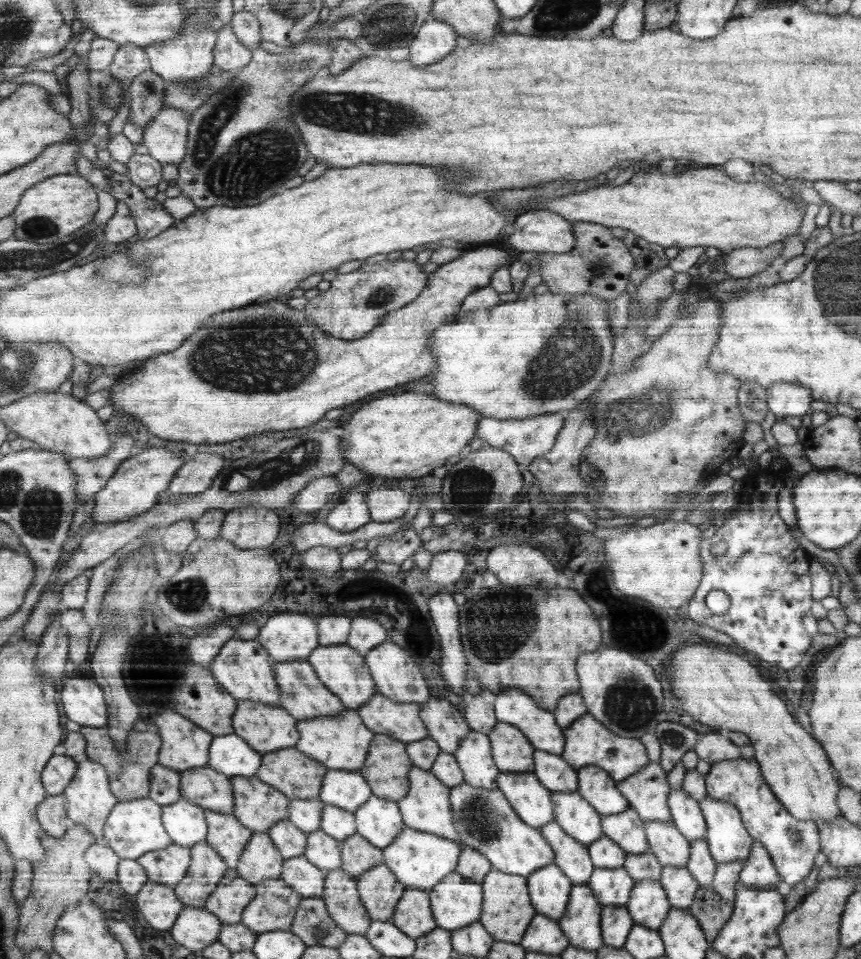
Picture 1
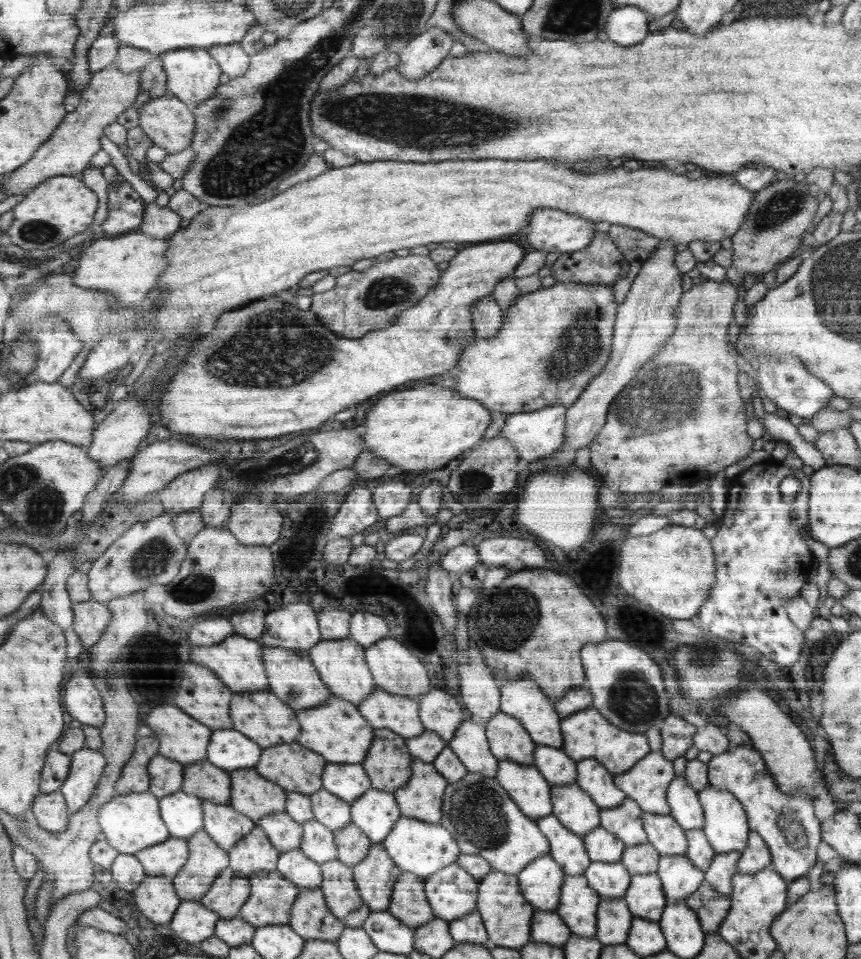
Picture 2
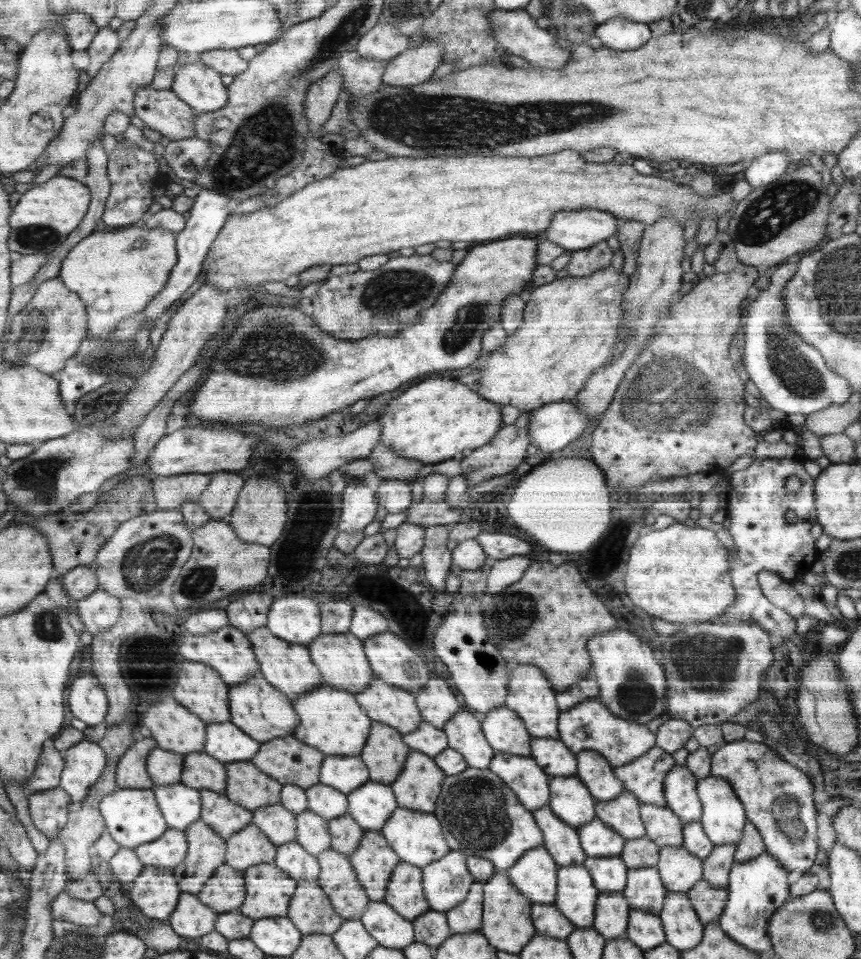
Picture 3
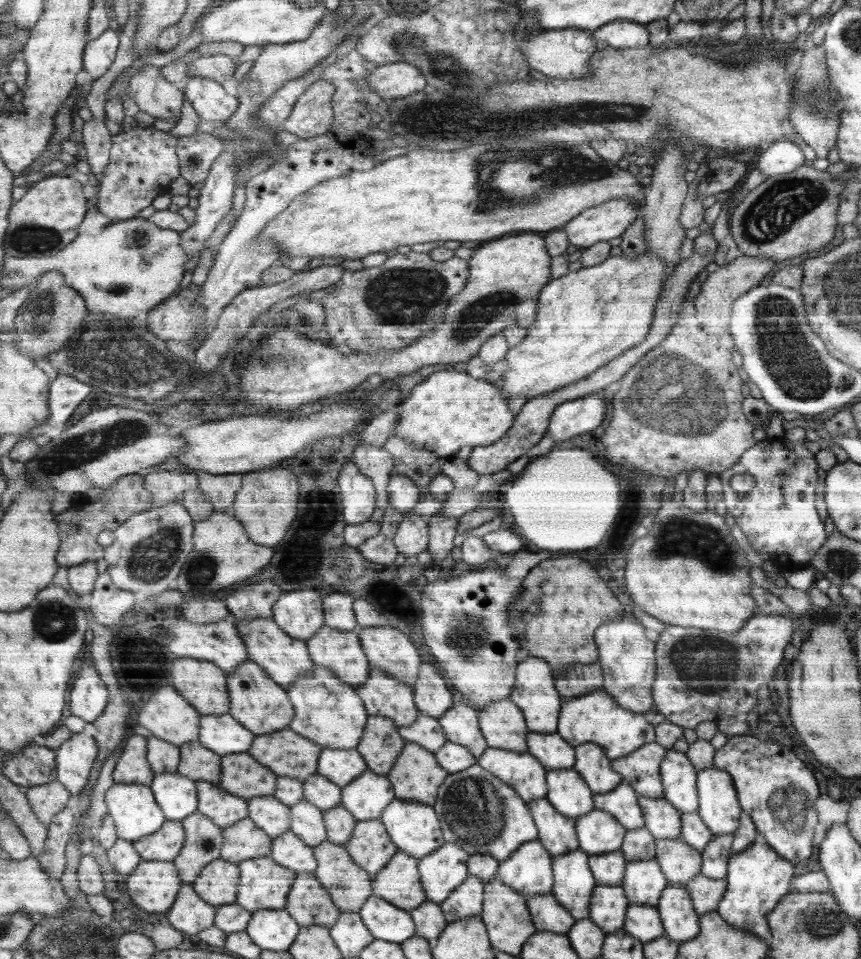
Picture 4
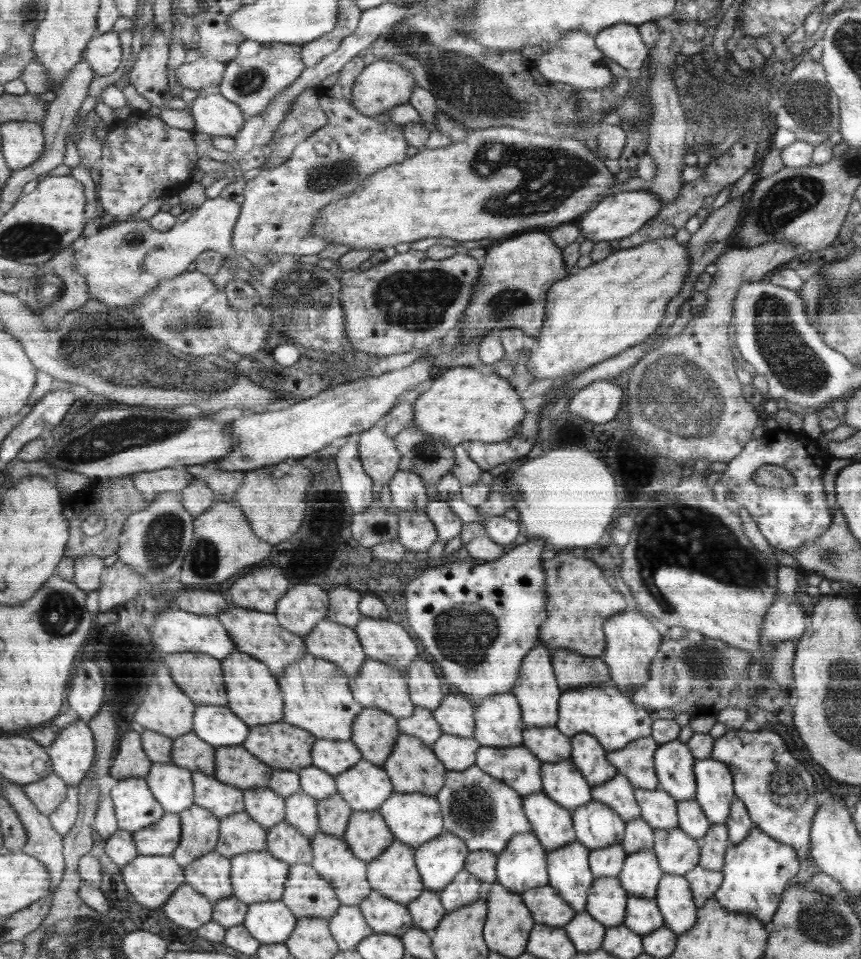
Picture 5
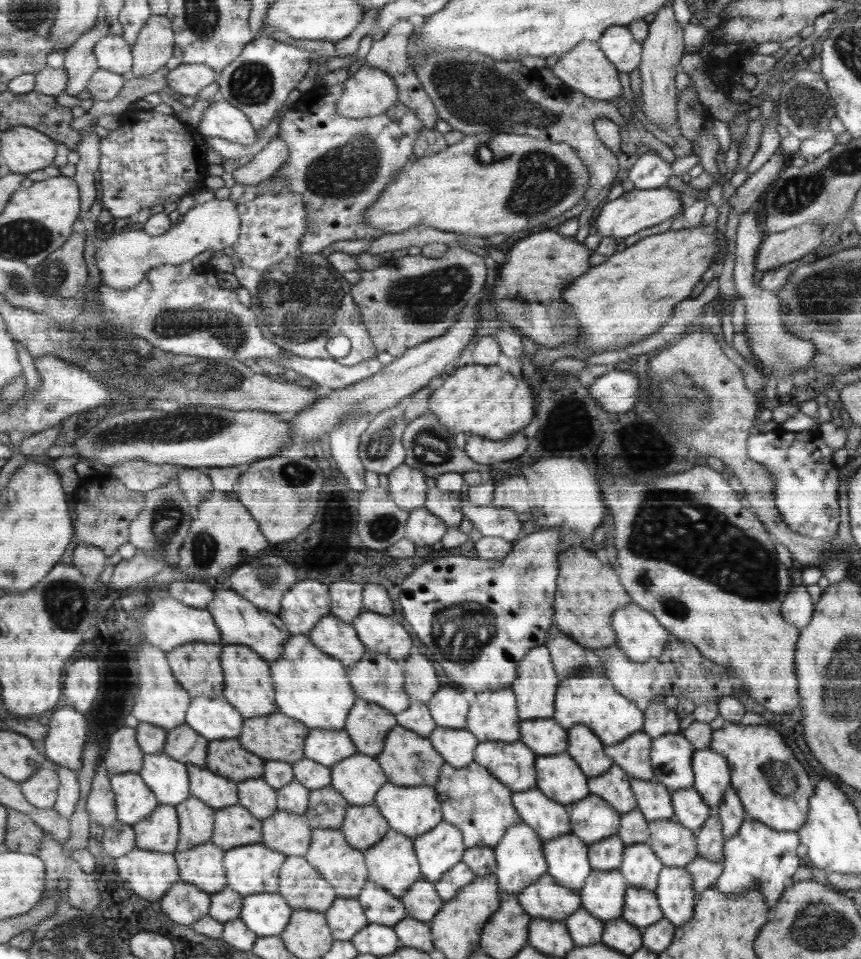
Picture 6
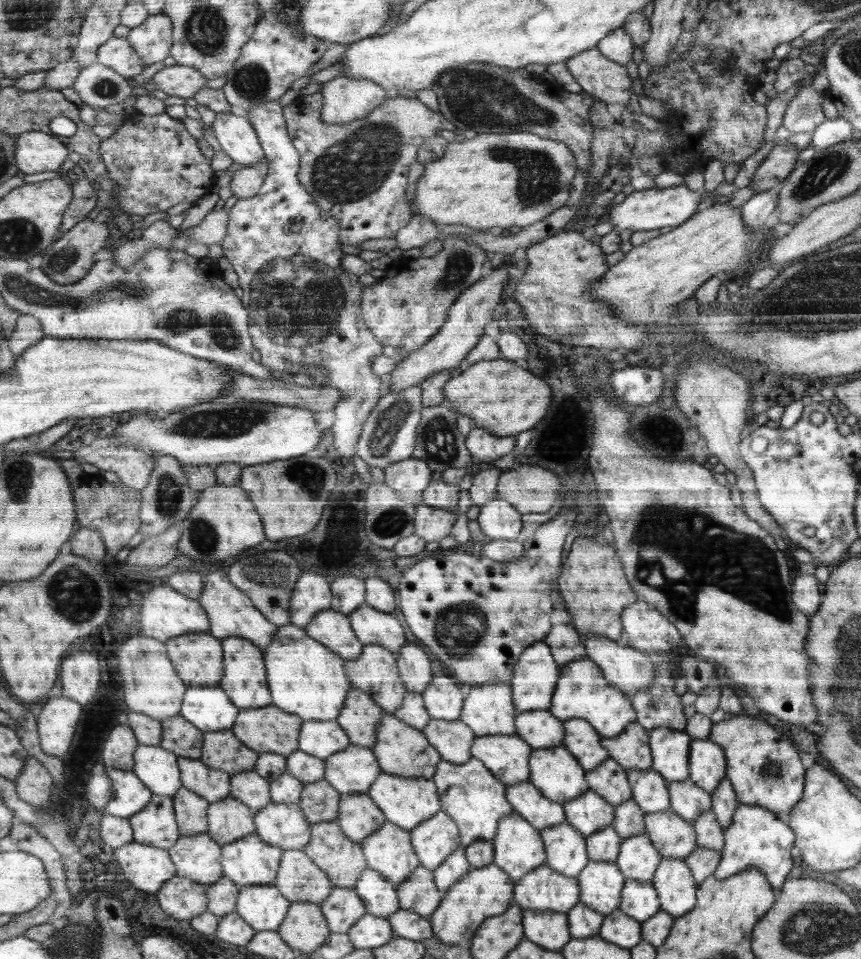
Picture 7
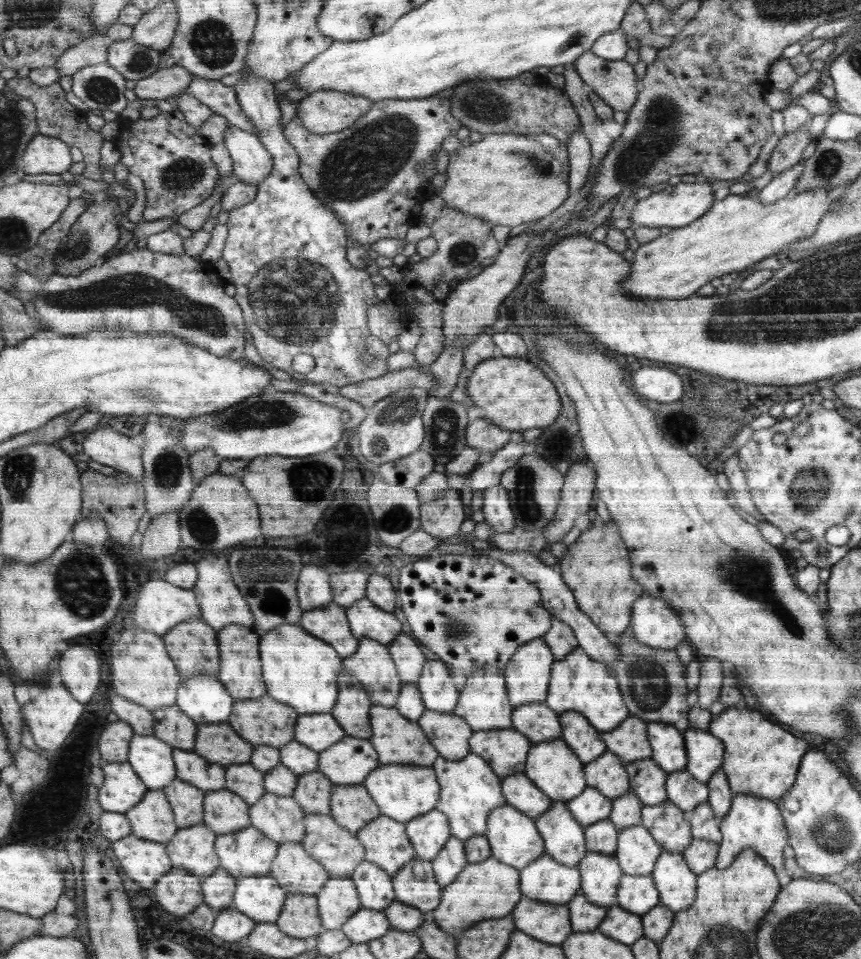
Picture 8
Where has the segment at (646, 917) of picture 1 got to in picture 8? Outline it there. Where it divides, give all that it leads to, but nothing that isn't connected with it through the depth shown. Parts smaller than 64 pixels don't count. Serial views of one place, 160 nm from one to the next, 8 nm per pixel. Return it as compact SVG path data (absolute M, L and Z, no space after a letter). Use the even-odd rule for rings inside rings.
M642 824L620 830L614 856L627 875L650 875L664 849Z

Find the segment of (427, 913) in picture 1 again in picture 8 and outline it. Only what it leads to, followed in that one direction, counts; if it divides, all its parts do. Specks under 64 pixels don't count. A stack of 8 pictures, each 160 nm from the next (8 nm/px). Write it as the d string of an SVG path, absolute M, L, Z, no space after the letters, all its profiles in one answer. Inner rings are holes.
M381 816L355 834L366 847L366 861L385 869L391 876L417 857L406 824Z

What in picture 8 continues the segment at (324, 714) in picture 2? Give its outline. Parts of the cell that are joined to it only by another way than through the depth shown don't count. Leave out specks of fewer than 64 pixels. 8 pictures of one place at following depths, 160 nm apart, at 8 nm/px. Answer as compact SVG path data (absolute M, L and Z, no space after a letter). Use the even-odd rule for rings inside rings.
M298 623L282 624L260 637L260 657L268 694L274 700L297 709L301 715L332 712L338 696L336 677L344 668L337 649L306 632Z

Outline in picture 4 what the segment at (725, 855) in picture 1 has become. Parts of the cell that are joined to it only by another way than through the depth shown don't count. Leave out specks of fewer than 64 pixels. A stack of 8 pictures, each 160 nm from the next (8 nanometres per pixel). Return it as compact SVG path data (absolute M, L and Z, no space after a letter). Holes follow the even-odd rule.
M714 766L705 769L697 776L697 791L700 793L697 813L714 835L733 833L743 811L732 777Z

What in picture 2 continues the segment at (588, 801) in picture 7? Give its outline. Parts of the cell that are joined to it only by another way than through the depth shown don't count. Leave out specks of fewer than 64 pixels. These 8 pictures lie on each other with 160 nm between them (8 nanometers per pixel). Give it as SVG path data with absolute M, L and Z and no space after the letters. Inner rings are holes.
M602 827L584 835L585 848L592 862L615 863L624 858L625 841L618 840L613 832Z

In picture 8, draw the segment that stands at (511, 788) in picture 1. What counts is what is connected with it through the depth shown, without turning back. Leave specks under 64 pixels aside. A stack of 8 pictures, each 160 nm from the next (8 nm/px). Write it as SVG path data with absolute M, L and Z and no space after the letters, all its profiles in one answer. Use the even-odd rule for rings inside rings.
M516 729L474 731L469 739L472 754L484 757L493 772L502 780L525 771L530 739Z

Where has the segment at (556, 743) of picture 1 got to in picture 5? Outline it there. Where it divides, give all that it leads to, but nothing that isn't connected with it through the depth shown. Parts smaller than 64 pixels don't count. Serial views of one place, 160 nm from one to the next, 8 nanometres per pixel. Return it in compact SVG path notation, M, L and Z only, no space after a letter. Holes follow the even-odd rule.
M544 644L534 648L530 656L526 656L526 664L522 664L522 680L518 680L518 684L514 683L514 688L514 696L521 701L523 716L528 728L556 726L560 718L560 698L564 692L558 686L550 650Z

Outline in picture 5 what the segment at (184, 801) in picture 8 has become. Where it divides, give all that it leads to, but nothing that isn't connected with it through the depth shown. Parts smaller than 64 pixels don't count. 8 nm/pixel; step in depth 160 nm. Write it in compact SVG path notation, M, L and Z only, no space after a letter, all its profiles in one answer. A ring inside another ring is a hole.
M196 802L178 816L182 816L181 822L186 824L186 832L181 832L182 848L177 848L178 852L172 855L182 868L186 868L202 855L216 850L220 840L220 818Z

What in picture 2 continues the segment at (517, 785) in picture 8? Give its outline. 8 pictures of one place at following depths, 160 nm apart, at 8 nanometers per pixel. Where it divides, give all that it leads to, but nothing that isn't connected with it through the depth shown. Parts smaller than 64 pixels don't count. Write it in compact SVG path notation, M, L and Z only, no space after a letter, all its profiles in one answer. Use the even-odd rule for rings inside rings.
M553 815L536 822L549 839L550 856L561 865L566 876L584 875L592 862L585 848L584 837L567 829Z

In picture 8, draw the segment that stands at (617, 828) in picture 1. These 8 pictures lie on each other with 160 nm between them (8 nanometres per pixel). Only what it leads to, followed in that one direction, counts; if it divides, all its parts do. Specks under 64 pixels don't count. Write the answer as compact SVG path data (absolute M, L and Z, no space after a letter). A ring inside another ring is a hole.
M607 750L600 759L586 764L586 781L590 788L600 790L613 800L632 790L632 778L626 776L627 771L621 758Z

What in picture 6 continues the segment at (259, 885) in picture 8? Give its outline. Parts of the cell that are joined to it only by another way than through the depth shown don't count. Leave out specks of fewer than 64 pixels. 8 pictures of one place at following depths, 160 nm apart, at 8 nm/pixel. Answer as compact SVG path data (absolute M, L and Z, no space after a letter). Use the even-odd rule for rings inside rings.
M258 893L244 897L240 918L259 937L280 936L292 911L292 906L280 893Z

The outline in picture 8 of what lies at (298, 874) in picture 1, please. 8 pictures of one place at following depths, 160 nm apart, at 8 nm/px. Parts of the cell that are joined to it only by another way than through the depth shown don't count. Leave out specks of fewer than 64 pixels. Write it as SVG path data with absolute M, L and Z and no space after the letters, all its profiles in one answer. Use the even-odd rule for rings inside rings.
M266 793L250 807L252 826L270 840L300 843L306 836L306 813L292 795Z

